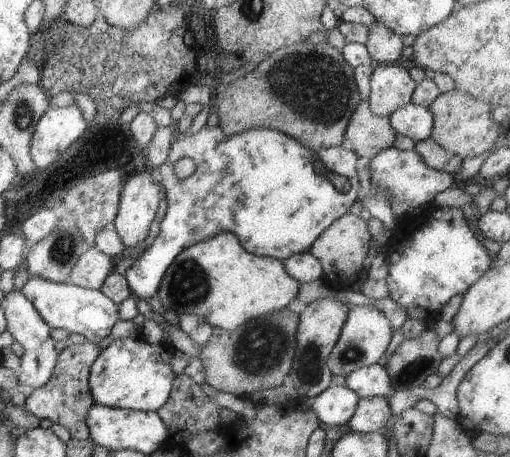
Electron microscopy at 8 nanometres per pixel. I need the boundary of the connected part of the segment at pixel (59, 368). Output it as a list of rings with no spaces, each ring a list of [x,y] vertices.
[[[89,341],[82,344],[66,344],[60,354],[57,354],[51,378],[43,386],[26,390],[25,410],[36,416],[39,421],[46,419],[64,427],[72,439],[88,440],[89,429],[85,422],[85,415],[94,404],[88,387],[89,369],[98,352],[97,344]]]

